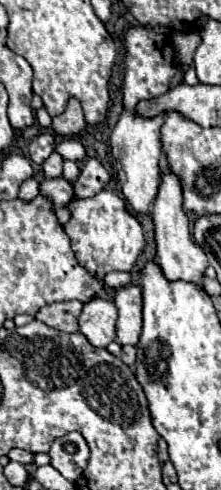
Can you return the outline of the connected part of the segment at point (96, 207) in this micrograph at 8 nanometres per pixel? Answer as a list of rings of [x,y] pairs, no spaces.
[[[106,189],[90,199],[74,199],[68,207],[72,217],[64,225],[64,231],[72,241],[78,263],[98,279],[110,271],[130,271],[144,247],[144,235],[138,219],[128,213],[124,199]]]

